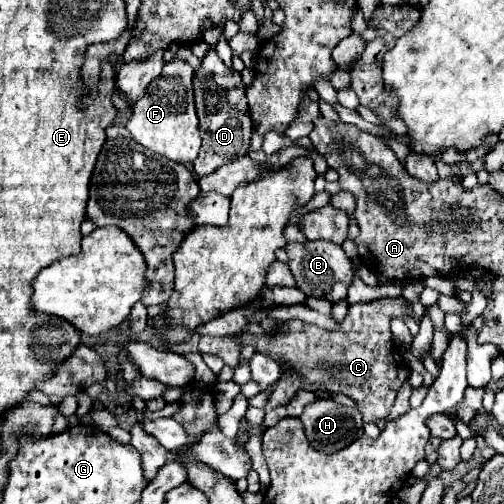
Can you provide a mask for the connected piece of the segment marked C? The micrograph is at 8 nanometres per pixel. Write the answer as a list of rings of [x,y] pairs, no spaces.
[[[404,298],[352,304],[339,330],[322,330],[302,320],[288,320],[278,336],[250,336],[248,332],[242,332],[238,338],[242,344],[252,344],[258,352],[272,356],[282,366],[290,362],[298,368],[304,374],[302,380],[294,382],[298,390],[344,392],[360,404],[364,422],[376,422],[378,418],[388,416],[400,384],[410,374],[410,368],[402,358],[398,370],[398,352],[390,338],[390,314],[400,314],[400,306],[404,304]]]

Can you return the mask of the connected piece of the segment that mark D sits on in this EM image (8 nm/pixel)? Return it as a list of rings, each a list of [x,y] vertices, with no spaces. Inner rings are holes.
[[[210,48],[206,52],[200,68],[196,68],[194,72],[194,98],[196,98],[196,114],[200,120],[202,146],[198,158],[192,162],[192,170],[198,176],[206,176],[212,174],[222,164],[228,164],[248,154],[252,136],[252,120],[248,114],[242,74],[234,68],[228,68],[218,56],[216,48]]]

